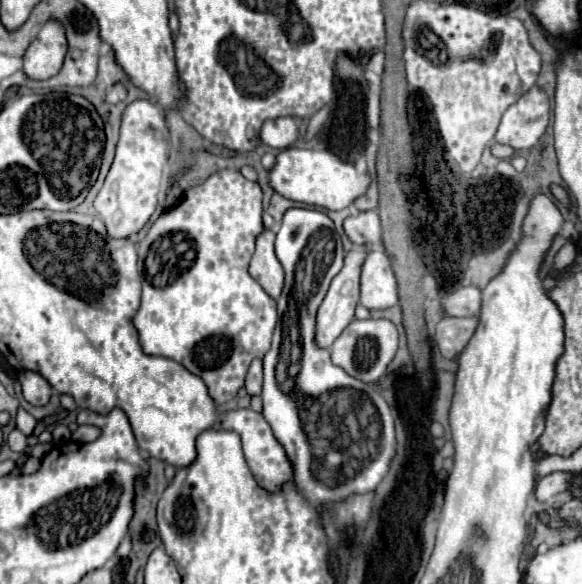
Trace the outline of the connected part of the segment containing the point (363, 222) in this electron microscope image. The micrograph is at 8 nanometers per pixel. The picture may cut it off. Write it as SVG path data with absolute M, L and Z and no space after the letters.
M364 211L348 217L344 221L344 231L348 239L358 247L380 247L380 217L376 211Z

